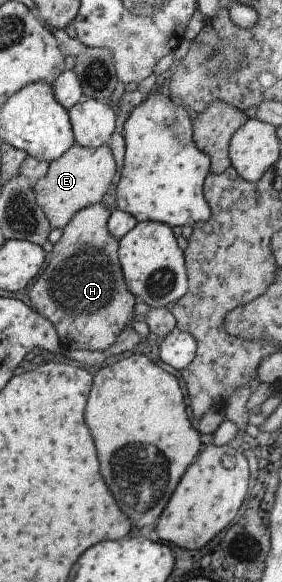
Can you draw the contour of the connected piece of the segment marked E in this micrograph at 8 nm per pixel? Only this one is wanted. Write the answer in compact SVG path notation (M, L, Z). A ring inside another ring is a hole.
M74 142L63 154L48 163L45 174L33 182L32 191L51 229L62 229L76 212L101 202L115 174L115 161L107 144L85 148Z

